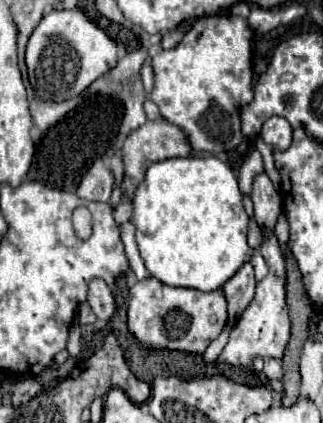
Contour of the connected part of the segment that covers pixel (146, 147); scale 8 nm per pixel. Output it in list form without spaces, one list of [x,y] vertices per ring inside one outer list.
[[[155,119],[155,121],[147,121],[143,123],[139,129],[135,129],[123,143],[123,147],[119,149],[119,155],[123,159],[123,183],[119,185],[121,193],[129,195],[129,199],[133,197],[137,185],[145,179],[145,171],[151,163],[155,161],[163,161],[163,159],[171,159],[171,157],[187,157],[191,153],[191,147],[187,143],[187,137],[181,133],[179,127],[171,125],[165,119]]]

